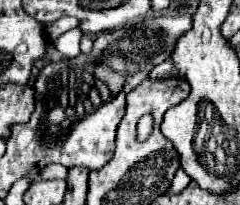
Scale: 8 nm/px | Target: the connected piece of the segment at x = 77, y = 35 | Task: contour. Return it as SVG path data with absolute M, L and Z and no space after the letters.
M74 28L74 30L68 30L66 34L62 34L62 36L54 42L54 46L56 46L56 50L58 50L62 56L74 58L74 56L80 54L80 48L78 48L80 38L82 38L82 32L80 32L78 28Z

